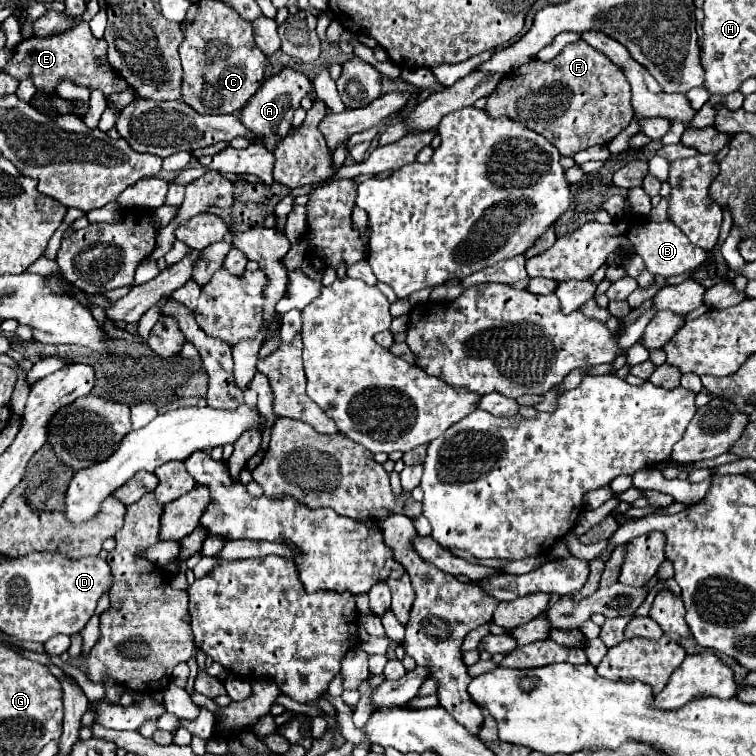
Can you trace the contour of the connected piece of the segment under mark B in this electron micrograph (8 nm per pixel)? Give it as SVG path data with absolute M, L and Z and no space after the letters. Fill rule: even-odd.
M623 218L615 220L611 224L599 224L599 222L587 222L583 228L577 228L575 232L561 236L555 240L555 244L539 254L527 260L525 268L527 274L541 276L541 278L551 278L555 282L565 282L565 280L587 280L593 276L593 272L605 264L607 256L611 252L623 250L627 254L639 254L651 274L661 274L663 278L683 274L695 266L699 266L705 258L707 252L699 250L689 242L689 238L673 226L673 222L645 222L641 218Z

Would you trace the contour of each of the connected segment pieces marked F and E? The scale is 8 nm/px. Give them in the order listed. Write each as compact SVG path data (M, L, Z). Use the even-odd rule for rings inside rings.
M583 40L563 48L561 54L553 58L551 62L531 60L527 66L521 66L519 70L507 74L501 80L499 90L495 90L495 94L487 98L485 110L491 118L507 116L511 120L521 120L521 124L545 136L559 150L561 156L573 156L579 150L585 150L597 144L605 146L633 120L631 90L623 70L615 66L605 54L597 52L593 46L587 46L587 42Z
M79 22L73 30L67 30L59 36L49 36L49 38L31 36L31 38L19 42L15 46L13 54L15 56L5 66L5 72L9 72L17 80L31 76L41 94L53 94L59 78L71 78L73 82L77 82L81 86L87 86L87 88L99 88L99 90L103 90L105 96L131 88L109 66L109 62L107 62L107 42L105 40L95 40L91 36L89 24L85 24L85 22Z

